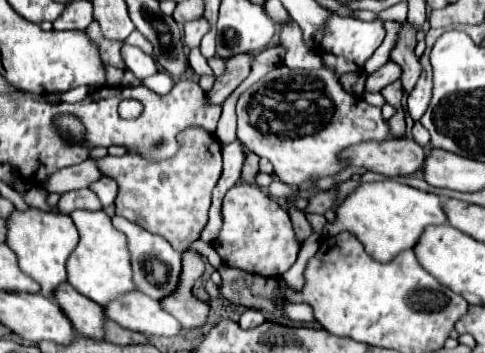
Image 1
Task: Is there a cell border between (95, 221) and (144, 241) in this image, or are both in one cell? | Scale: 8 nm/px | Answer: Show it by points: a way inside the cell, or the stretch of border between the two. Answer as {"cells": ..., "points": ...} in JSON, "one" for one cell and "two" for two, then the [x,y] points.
{"cells":"two","points":[[112,218],[112,225],[119,232],[122,232],[126,236],[127,248],[130,254],[130,263],[133,271],[132,279],[134,287],[136,289]]}

